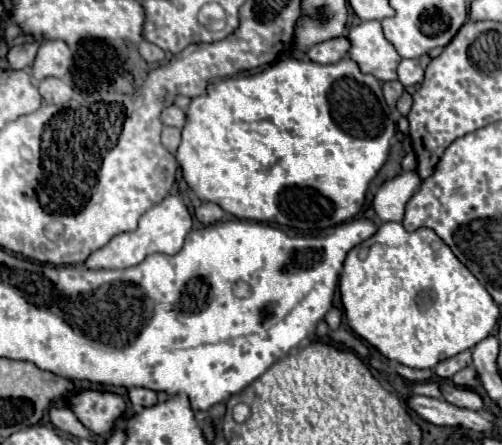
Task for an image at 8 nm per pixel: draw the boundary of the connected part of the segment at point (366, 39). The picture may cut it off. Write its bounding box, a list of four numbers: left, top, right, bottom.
[348,21,400,81]

